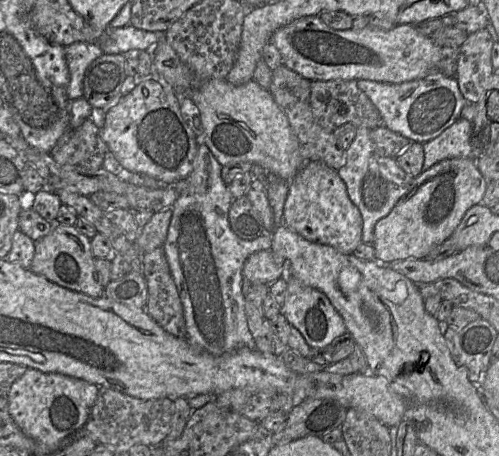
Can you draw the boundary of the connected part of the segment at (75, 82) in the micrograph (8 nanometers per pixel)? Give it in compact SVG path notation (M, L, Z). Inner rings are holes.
M74 42L64 47L70 80L67 96L70 100L83 97L83 78L87 67L103 53L97 43Z

